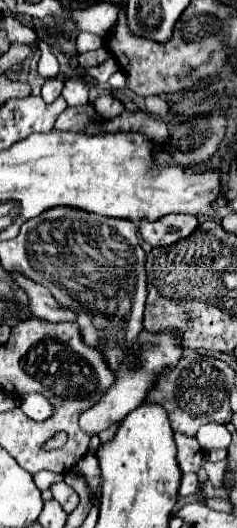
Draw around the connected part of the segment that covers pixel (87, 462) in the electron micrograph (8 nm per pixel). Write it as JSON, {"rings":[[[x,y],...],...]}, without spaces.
{"rings":[[[87,453],[87,455],[83,455],[79,461],[77,461],[77,465],[75,465],[75,469],[87,479],[87,483],[93,487],[93,491],[97,491],[97,485],[101,483],[101,477],[99,477],[99,465],[97,465],[97,457],[93,455],[93,453]]]}

